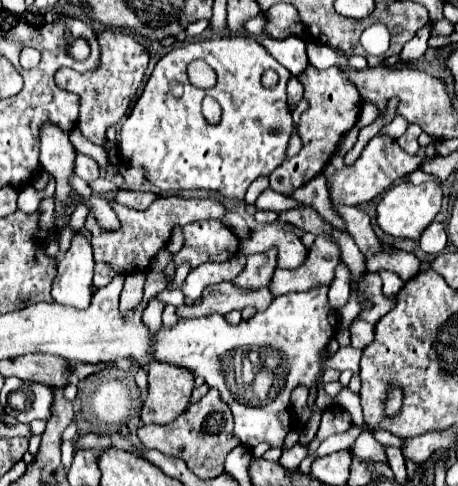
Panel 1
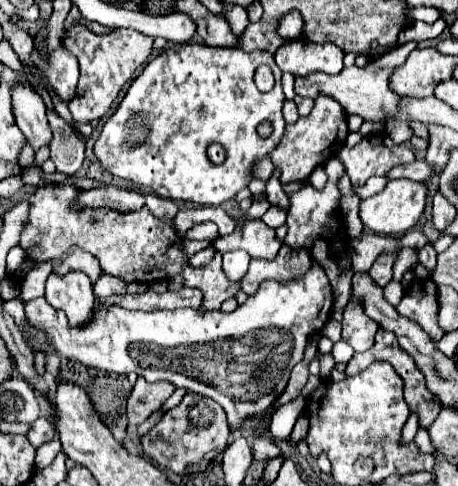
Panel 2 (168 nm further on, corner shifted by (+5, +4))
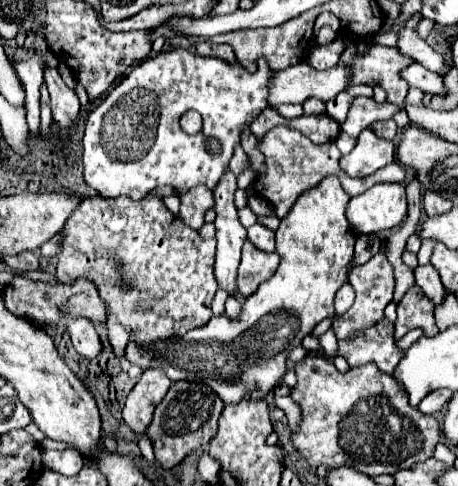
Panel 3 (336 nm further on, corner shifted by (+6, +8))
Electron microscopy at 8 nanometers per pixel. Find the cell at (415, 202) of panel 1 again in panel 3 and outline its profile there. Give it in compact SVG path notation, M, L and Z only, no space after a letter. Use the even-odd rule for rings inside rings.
M374 184L364 194L350 200L346 218L354 232L376 234L380 230L390 230L408 214L408 202L404 184Z

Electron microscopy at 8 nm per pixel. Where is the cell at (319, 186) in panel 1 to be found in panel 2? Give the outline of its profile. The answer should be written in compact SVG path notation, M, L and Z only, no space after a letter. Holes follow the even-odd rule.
M261 156L253 162L253 168L251 168L251 176L253 178L259 178L259 180L269 180L271 176L271 170L273 170L273 162L269 156Z

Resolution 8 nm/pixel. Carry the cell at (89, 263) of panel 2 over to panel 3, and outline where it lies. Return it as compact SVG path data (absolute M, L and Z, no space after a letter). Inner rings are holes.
M22 252L18 256L6 256L4 262L12 270L40 270L40 262L34 252Z

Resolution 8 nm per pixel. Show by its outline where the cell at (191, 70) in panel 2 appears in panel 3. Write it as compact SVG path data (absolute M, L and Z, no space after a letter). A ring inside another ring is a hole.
M174 48L170 52L160 52L154 58L138 64L104 100L90 112L84 130L84 180L104 198L130 196L132 200L142 200L150 190L158 186L172 186L176 194L188 192L196 186L208 186L214 190L228 170L228 162L234 154L234 146L240 144L242 128L258 118L270 104L266 104L266 92L270 92L270 68L266 60L258 60L256 72L246 72L242 64L226 64L226 60L214 60L198 56L184 48ZM188 110L202 114L204 128L200 134L190 136L180 128L180 116ZM214 136L222 144L222 156L214 158L206 152L204 140Z

